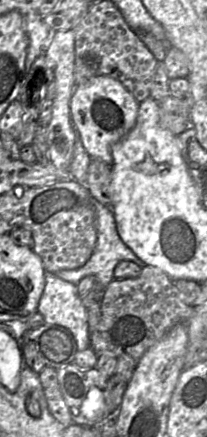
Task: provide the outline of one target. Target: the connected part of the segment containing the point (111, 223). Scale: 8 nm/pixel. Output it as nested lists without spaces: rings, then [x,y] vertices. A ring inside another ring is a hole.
[[[96,200],[93,206],[97,241],[92,256],[82,267],[61,270],[55,275],[75,285],[84,277],[94,275],[100,283],[108,286],[115,279],[114,271],[121,261],[129,260],[140,266],[140,258],[120,238],[111,208]]]

